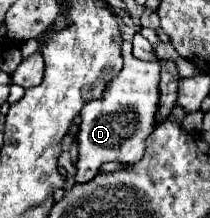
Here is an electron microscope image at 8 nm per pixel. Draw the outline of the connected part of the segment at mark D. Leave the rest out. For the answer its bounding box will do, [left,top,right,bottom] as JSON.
[74,49,160,183]

